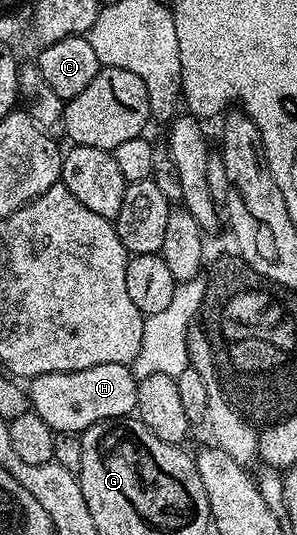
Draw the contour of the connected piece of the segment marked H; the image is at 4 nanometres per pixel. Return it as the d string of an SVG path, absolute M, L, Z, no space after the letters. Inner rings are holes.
M125 364L89 366L89 370L32 376L29 380L30 411L45 418L47 425L56 434L60 432L82 434L89 426L102 420L130 417L135 412L138 385L139 380Z

